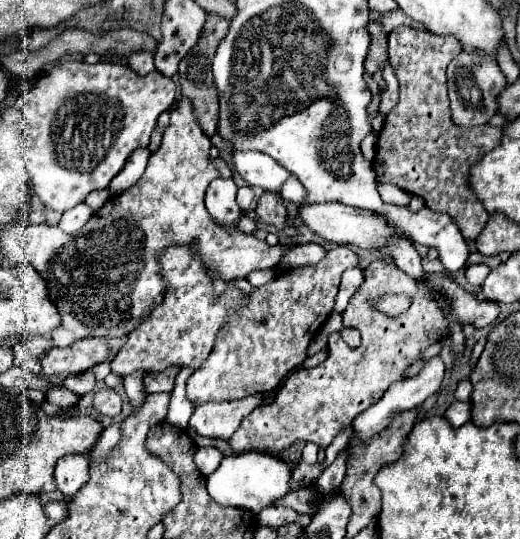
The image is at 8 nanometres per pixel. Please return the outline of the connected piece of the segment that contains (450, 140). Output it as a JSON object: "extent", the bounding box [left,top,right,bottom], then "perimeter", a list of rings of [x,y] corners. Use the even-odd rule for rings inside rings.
{"extent":[373,28,501,240],"perimeter":[[[395,28],[389,36],[391,40],[391,64],[399,78],[399,102],[393,106],[389,116],[385,116],[383,130],[377,138],[377,154],[373,160],[375,180],[379,184],[395,184],[413,196],[425,200],[427,208],[435,212],[447,212],[455,218],[459,230],[467,240],[475,240],[485,228],[489,214],[479,204],[477,196],[467,184],[469,166],[473,160],[483,158],[501,140],[499,126],[473,126],[461,128],[451,122],[450,100],[447,98],[447,64],[461,52],[459,42],[453,36],[433,36],[425,30],[415,28]],[[397,34],[413,34],[417,42],[417,52],[413,44],[413,62],[409,66],[407,50],[401,50]]]}

